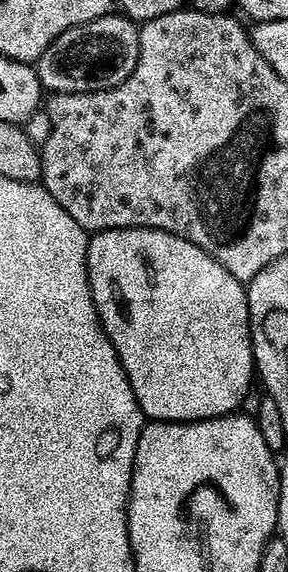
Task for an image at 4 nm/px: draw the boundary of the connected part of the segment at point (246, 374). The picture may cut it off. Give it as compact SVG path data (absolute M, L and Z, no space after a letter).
M142 226L98 230L89 239L85 266L89 270L89 287L93 303L105 336L115 348L117 359L123 364L123 372L135 392L135 400L144 412L146 419L155 422L198 422L204 418L224 418L232 414L244 403L245 395L250 393L252 382L255 382L253 364L253 337L249 334L249 295L246 287L223 264L219 264L210 254L203 252L191 240L183 240L171 232L152 230Z

